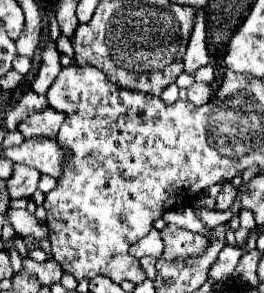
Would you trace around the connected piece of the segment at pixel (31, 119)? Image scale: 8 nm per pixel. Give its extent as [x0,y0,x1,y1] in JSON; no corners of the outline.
[18,107,64,139]

